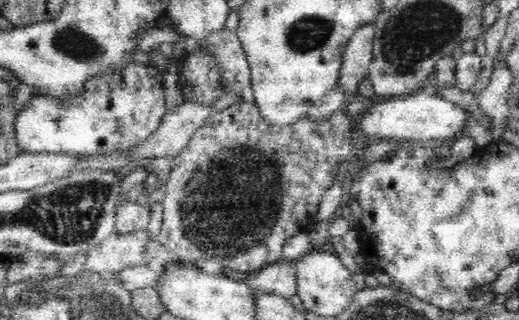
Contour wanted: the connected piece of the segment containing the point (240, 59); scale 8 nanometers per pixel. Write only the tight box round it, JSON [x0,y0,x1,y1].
[204,30,254,103]

